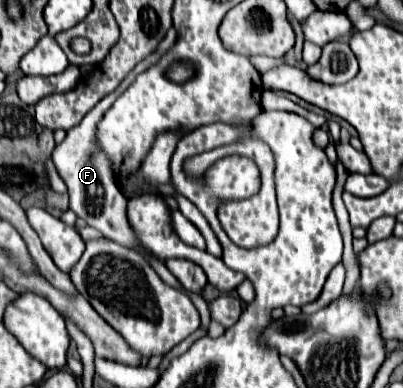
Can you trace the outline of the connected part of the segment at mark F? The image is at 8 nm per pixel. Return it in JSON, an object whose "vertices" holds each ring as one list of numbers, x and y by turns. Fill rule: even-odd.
{"vertices":[[170,28,170,32,166,34,166,38,162,40,162,46,158,46,158,50,154,52,154,56,148,56,146,60,142,60,142,64,138,64,134,68,134,72,130,76,126,76,126,82,120,84,120,88,116,88,116,92,112,92,110,96,102,98,96,108,92,108,84,120,74,126,72,130,68,130,64,142,60,142,56,148,54,148,54,154,52,154,52,160,54,160,54,166,58,170,58,174,62,176,62,180,66,182,68,186,68,194,70,194,70,210,74,210,78,214,78,218,86,220,88,226,100,230,106,238,122,244,122,246,140,246,138,240,134,240,134,236,130,236,130,224,126,224,126,198,122,196,118,184,116,184,116,176,114,176,114,170,112,170,112,162,110,158,102,152,102,148,98,146,98,138,96,138,96,132,98,132,98,122,104,118,106,110,110,108,110,104,116,102,116,98,134,82,134,78,142,72,146,72,148,68,152,68,174,44,176,44,176,30]]}

